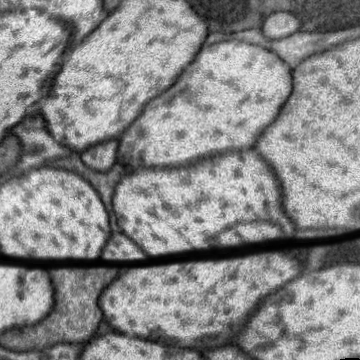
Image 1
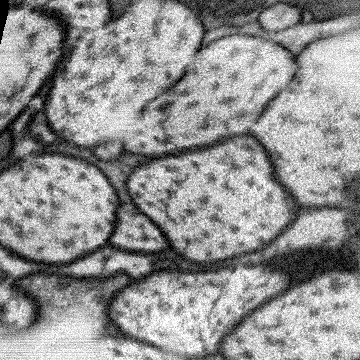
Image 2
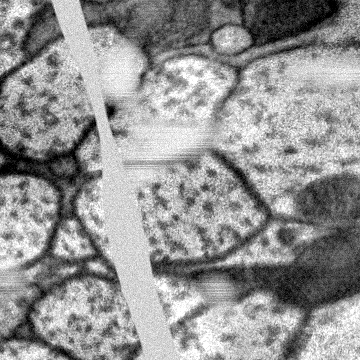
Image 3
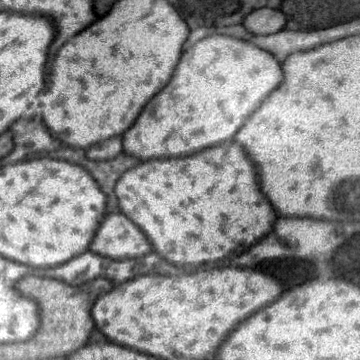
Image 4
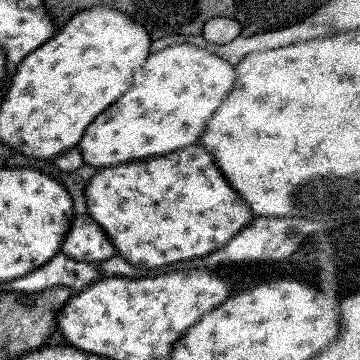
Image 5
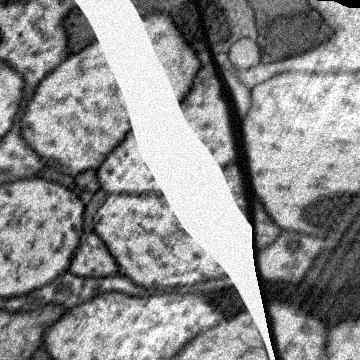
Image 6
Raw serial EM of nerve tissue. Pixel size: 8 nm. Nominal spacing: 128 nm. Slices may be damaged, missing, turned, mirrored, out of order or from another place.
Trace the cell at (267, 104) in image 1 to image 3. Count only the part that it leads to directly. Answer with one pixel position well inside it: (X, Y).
(171, 114)

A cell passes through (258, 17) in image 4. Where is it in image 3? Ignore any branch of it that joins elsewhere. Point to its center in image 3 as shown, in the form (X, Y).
(232, 39)

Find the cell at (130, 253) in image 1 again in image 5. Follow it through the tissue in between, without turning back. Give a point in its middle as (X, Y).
(85, 240)

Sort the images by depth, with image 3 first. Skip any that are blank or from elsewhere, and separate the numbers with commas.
3, 6, 5, 2, 4, 1

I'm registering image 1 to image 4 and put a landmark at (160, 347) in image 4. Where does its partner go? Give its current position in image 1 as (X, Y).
(160, 335)

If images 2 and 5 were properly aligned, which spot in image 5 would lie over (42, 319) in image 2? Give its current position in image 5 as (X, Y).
(7, 332)

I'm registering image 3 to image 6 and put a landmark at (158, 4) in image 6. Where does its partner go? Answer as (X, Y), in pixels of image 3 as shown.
(115, 5)

